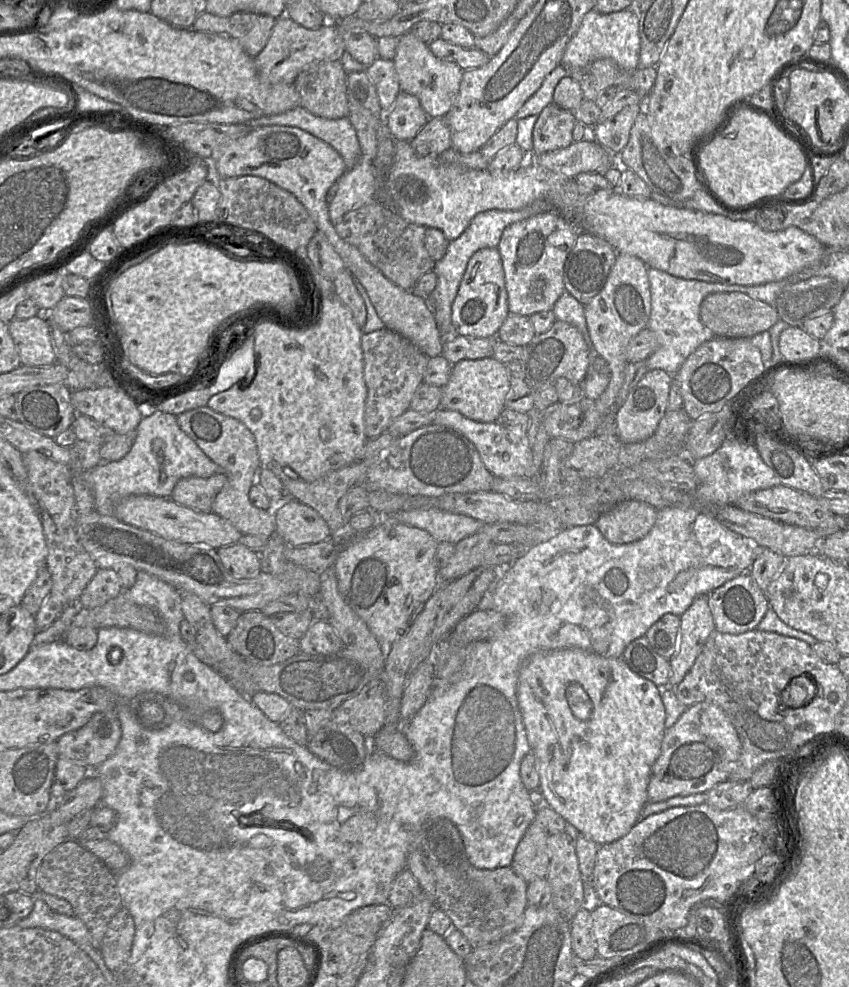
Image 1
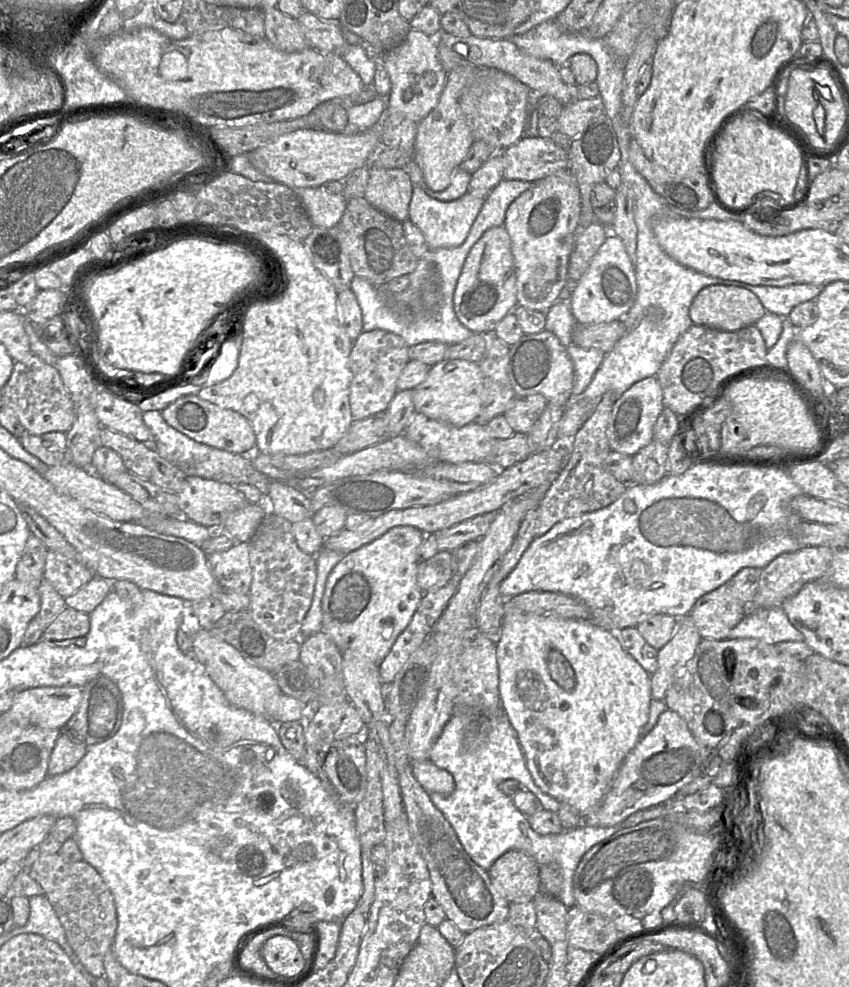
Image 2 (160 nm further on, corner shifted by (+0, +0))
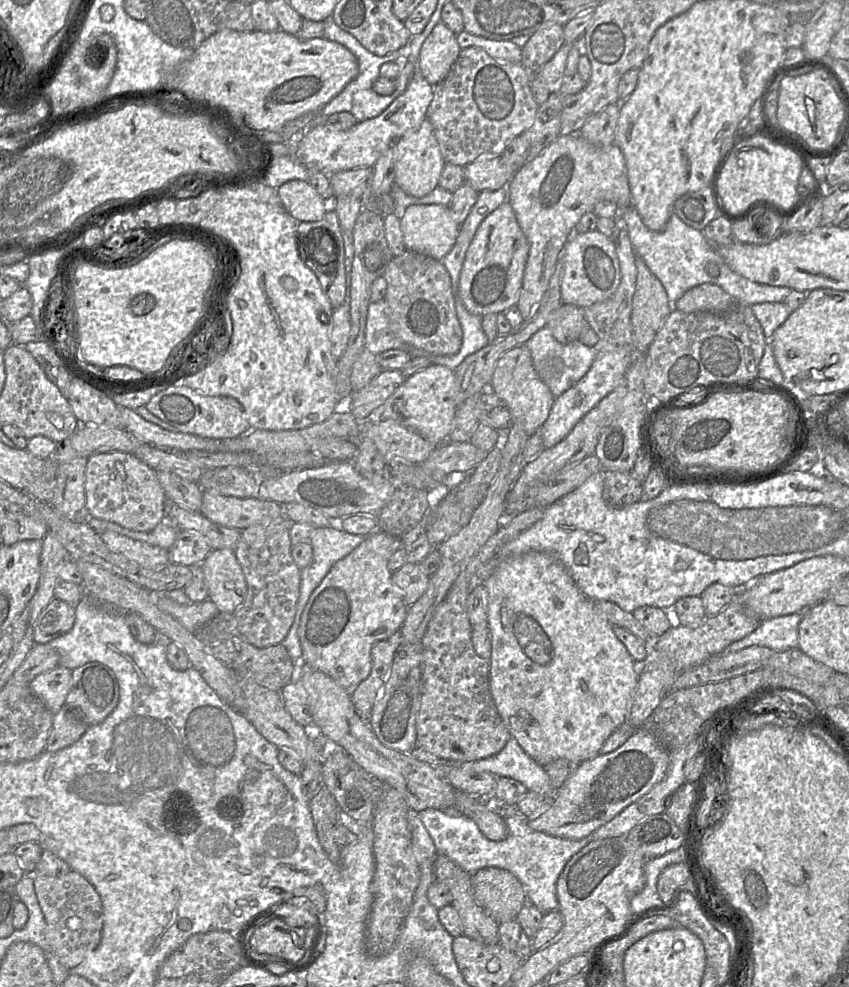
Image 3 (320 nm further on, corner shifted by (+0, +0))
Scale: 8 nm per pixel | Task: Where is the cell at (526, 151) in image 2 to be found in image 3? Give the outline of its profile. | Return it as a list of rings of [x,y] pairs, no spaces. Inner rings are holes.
[[[482,154],[463,167],[465,182],[478,192],[507,186],[513,177],[512,169],[498,154]]]

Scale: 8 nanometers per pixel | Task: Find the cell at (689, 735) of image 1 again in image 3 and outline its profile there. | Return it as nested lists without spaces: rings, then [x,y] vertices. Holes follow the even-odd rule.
[[[641,726],[616,750],[607,754],[598,754],[574,766],[562,787],[554,792],[554,800],[550,808],[541,815],[528,818],[528,824],[535,831],[559,838],[575,840],[585,838],[648,793],[665,777],[669,763],[668,751],[659,743],[649,728]]]

